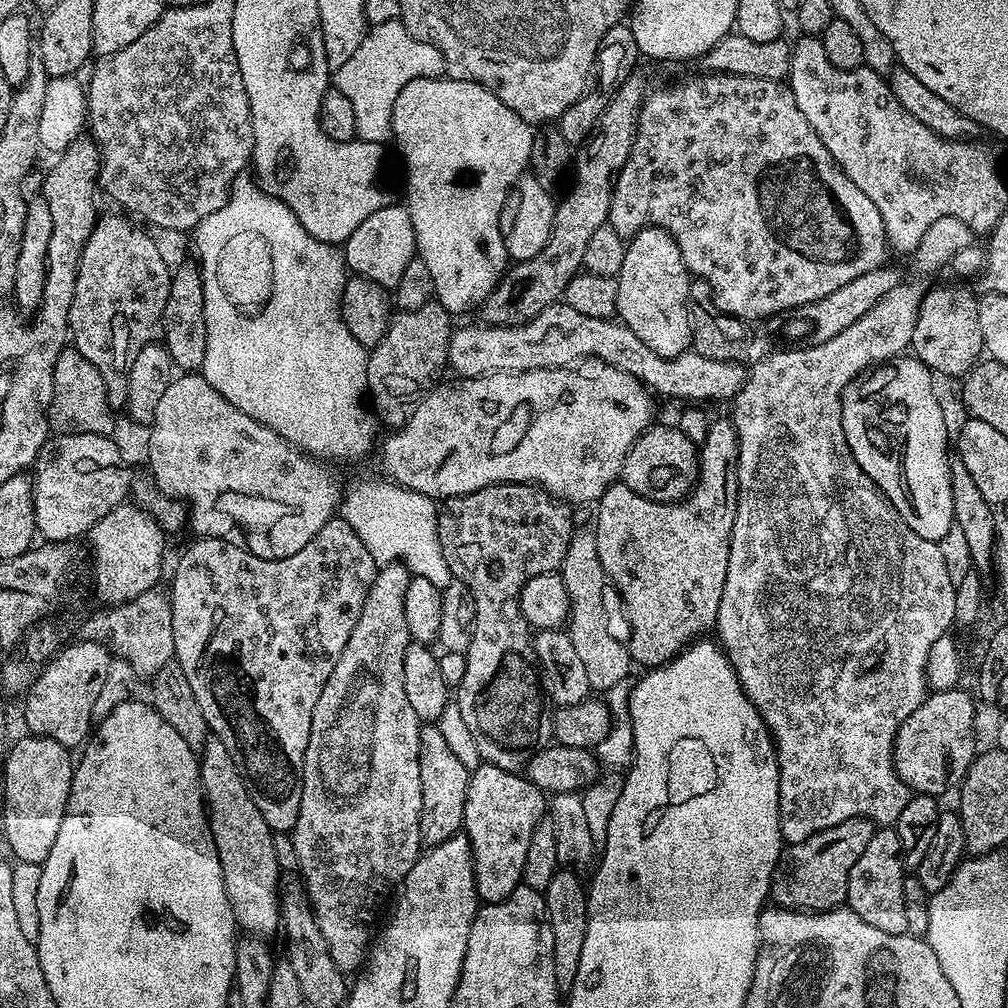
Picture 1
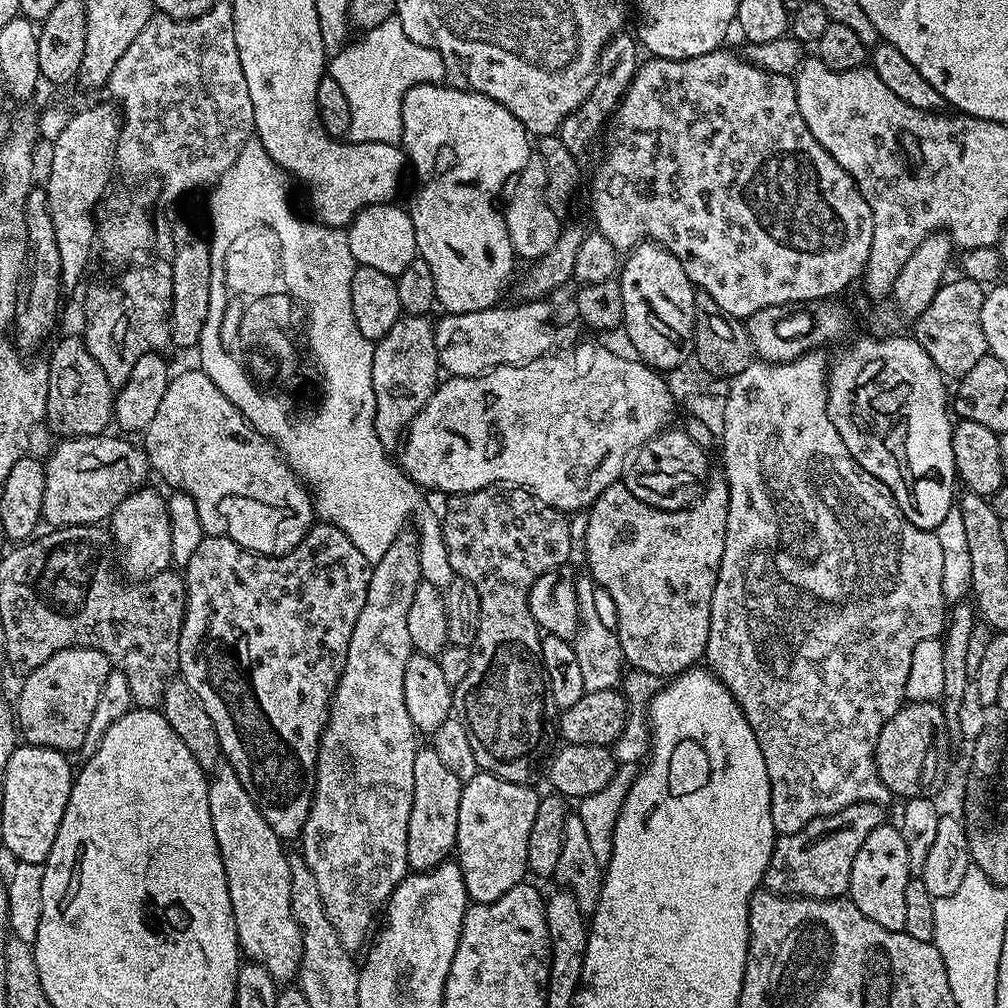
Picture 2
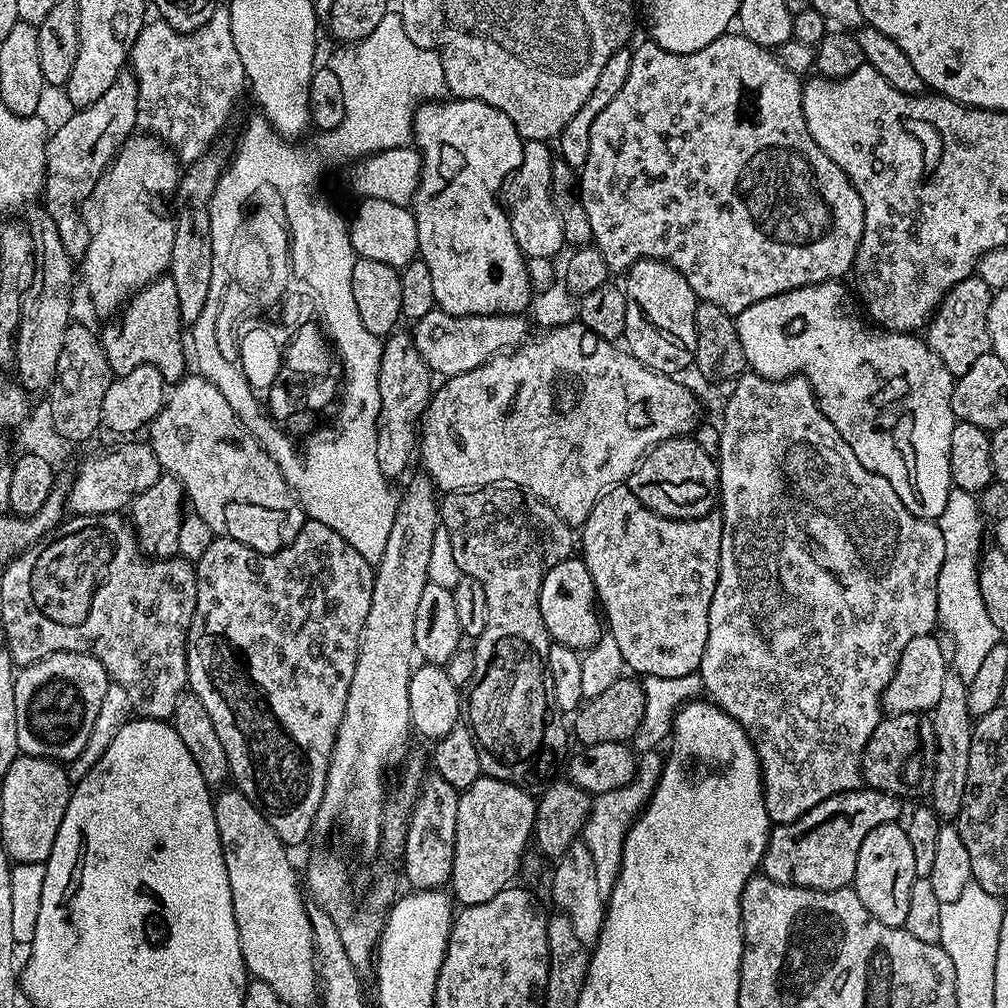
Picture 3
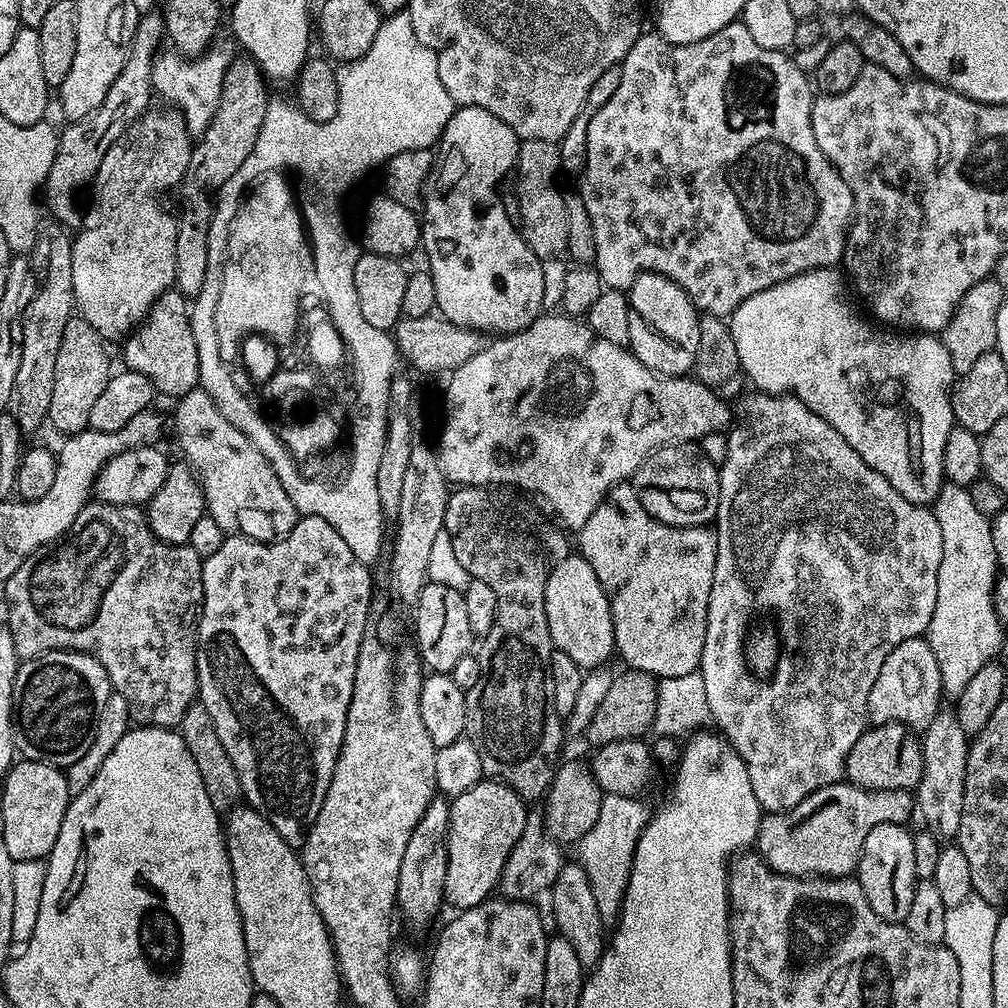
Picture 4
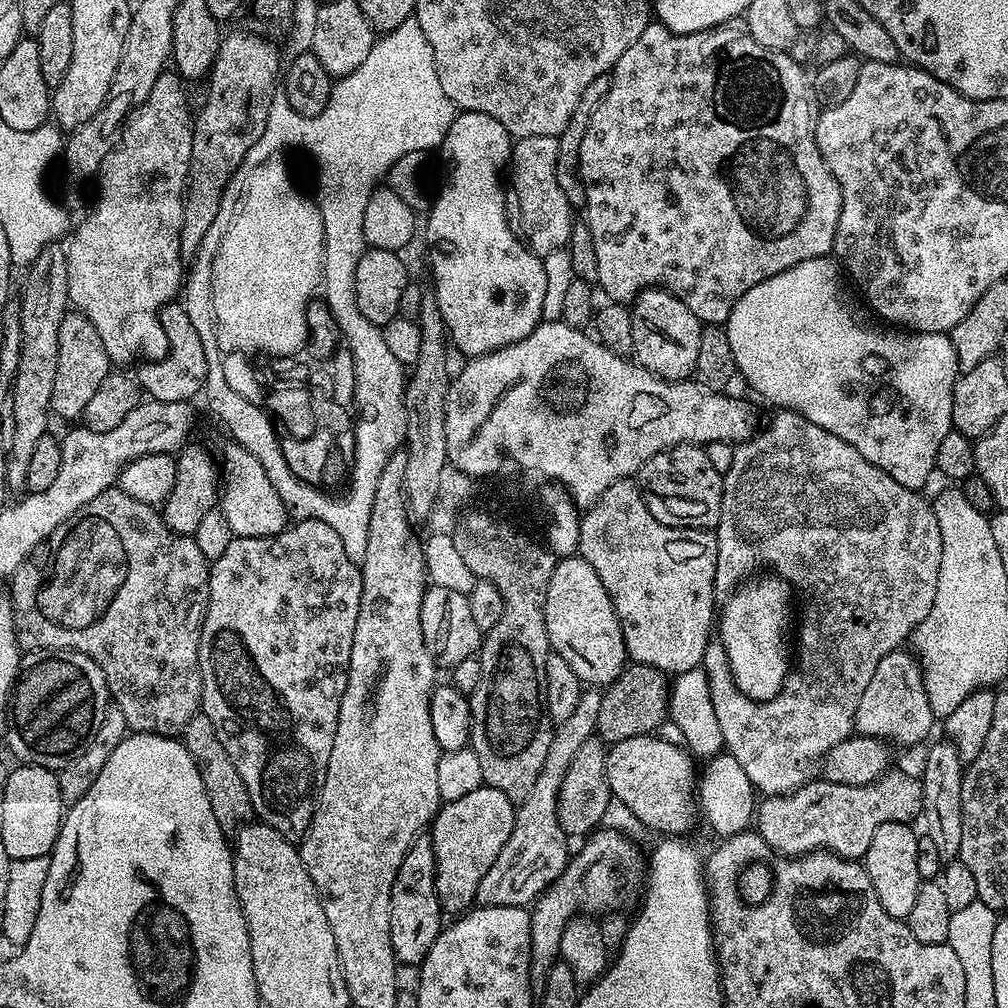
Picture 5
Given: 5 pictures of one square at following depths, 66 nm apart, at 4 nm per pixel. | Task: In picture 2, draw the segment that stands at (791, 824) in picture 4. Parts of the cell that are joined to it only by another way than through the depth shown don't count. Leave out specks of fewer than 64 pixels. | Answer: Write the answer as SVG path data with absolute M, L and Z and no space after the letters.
M851 804L829 816L819 816L802 830L780 836L764 871L763 887L777 896L804 896L808 900L843 897L850 886L850 870L866 834L885 823L885 809L879 804Z

